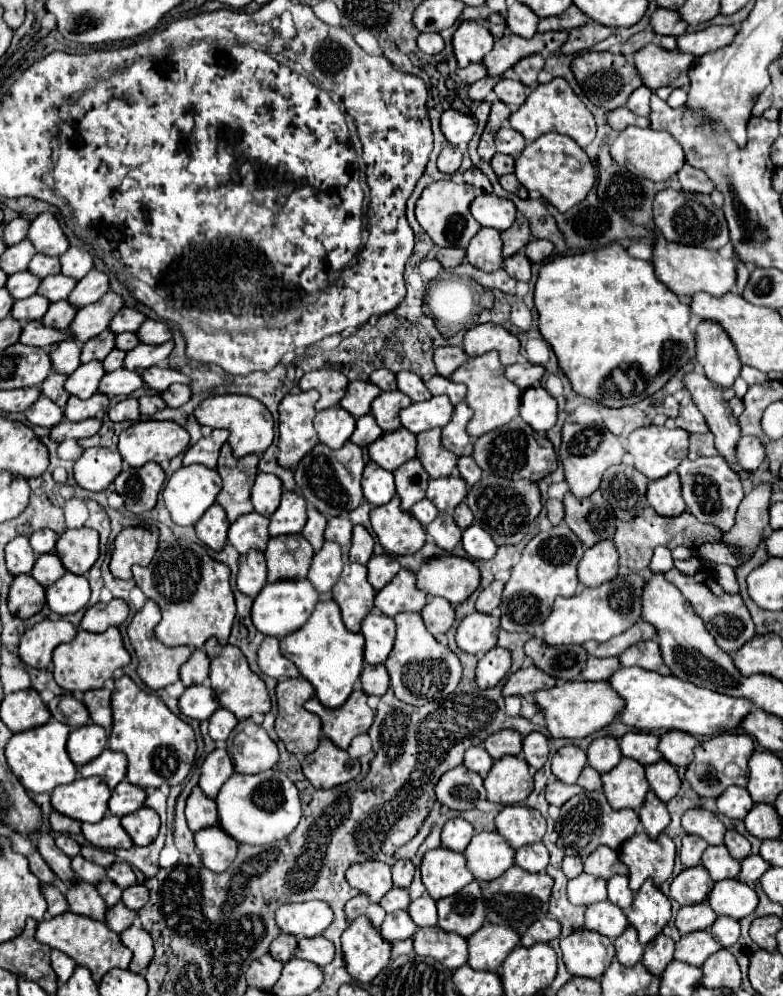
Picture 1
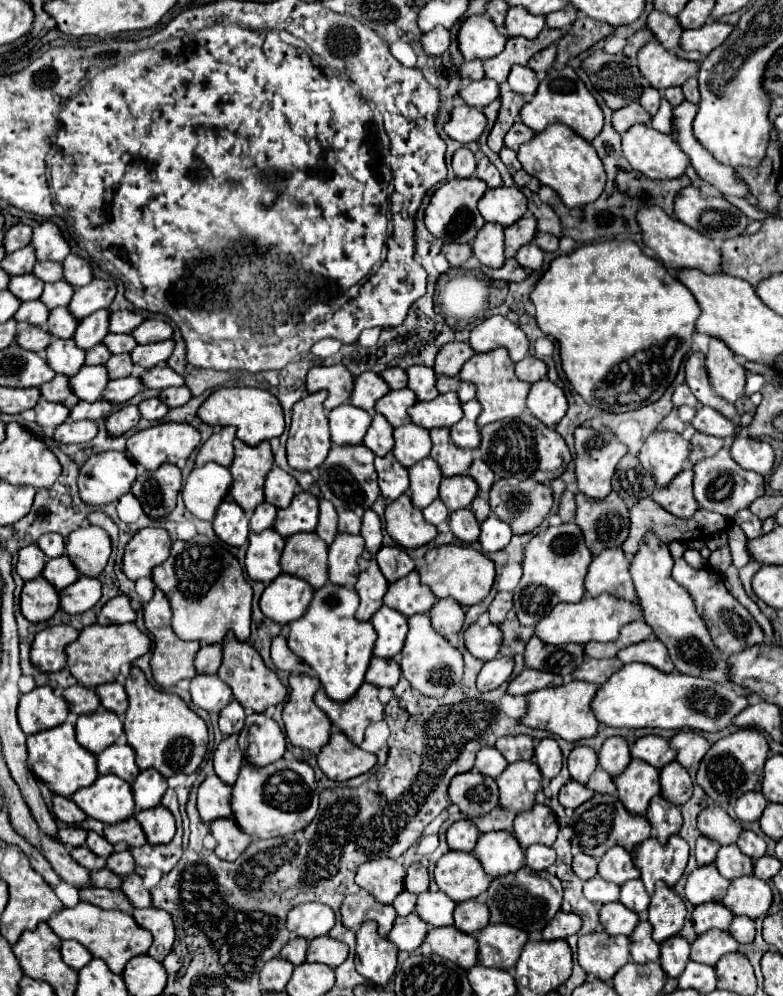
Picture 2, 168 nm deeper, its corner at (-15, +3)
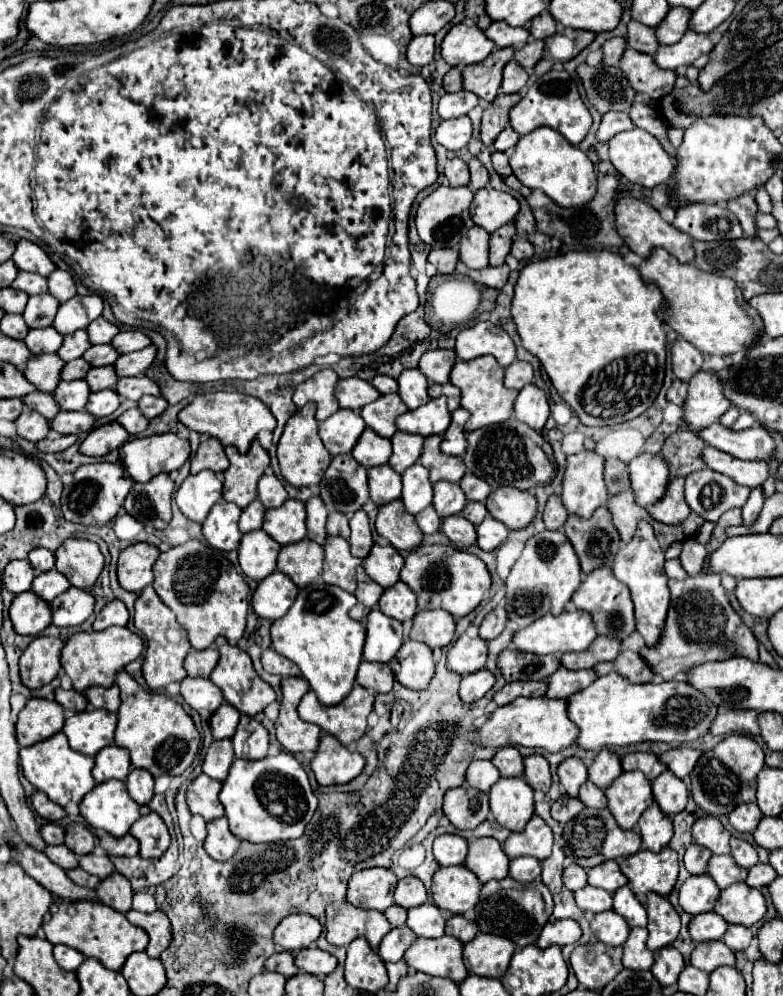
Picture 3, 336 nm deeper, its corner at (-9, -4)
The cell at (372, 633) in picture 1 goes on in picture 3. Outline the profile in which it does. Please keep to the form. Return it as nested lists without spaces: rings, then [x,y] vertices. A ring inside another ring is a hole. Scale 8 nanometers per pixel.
[[[374,609],[368,615],[366,629],[368,629],[368,635],[366,635],[366,645],[364,645],[364,659],[388,663],[404,641],[402,623]]]

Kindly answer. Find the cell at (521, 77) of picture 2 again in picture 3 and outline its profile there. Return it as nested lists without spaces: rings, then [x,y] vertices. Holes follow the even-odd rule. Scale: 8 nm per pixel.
[[[510,59],[504,67],[504,73],[502,73],[502,93],[518,93],[524,89],[528,81],[528,73],[524,71],[524,67]]]

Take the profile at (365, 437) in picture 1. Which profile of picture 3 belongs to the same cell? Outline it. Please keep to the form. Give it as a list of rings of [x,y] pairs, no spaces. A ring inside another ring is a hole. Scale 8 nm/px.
[[[364,429],[360,435],[358,443],[352,449],[352,457],[362,465],[362,467],[376,467],[388,463],[392,455],[392,443],[386,437],[380,437],[372,429]]]

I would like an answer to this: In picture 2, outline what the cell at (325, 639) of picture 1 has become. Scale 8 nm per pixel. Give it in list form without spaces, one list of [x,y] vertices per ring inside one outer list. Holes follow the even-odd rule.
[[[326,584],[314,592],[308,612],[300,620],[290,624],[290,650],[310,664],[310,668],[320,678],[326,694],[336,702],[350,700],[364,684],[364,674],[368,670],[376,642],[376,630],[370,622],[356,620],[356,608],[358,594],[354,588]]]

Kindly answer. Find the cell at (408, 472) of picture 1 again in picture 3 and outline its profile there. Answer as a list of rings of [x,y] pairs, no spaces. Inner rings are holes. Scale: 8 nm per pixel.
[[[414,463],[402,473],[402,503],[408,513],[416,515],[432,503],[432,483],[426,467]]]

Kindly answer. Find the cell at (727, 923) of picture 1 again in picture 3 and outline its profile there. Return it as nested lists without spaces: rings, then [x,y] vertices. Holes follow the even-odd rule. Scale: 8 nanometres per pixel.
[[[730,925],[722,941],[734,951],[744,951],[752,941],[752,931],[742,925]]]

